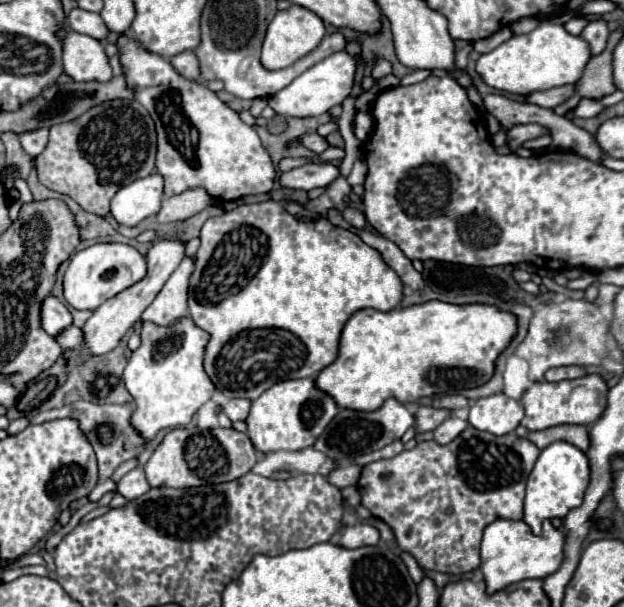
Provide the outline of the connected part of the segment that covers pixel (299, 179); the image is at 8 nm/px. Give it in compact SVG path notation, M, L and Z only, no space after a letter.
M303 164L295 170L283 172L279 176L279 184L285 188L301 188L301 190L313 190L317 186L329 186L339 176L339 170L329 164Z

